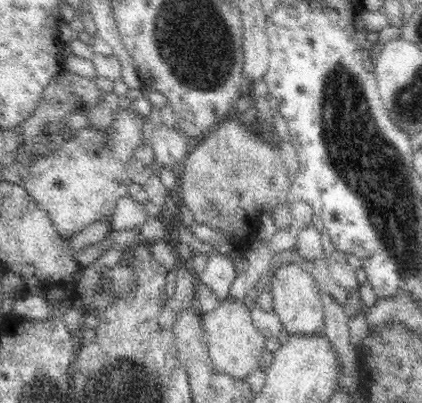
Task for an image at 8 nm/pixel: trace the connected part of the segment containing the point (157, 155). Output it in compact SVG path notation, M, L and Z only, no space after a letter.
M162 125L153 127L151 147L159 171L172 170L176 164L184 162L190 151L186 139L176 129Z

